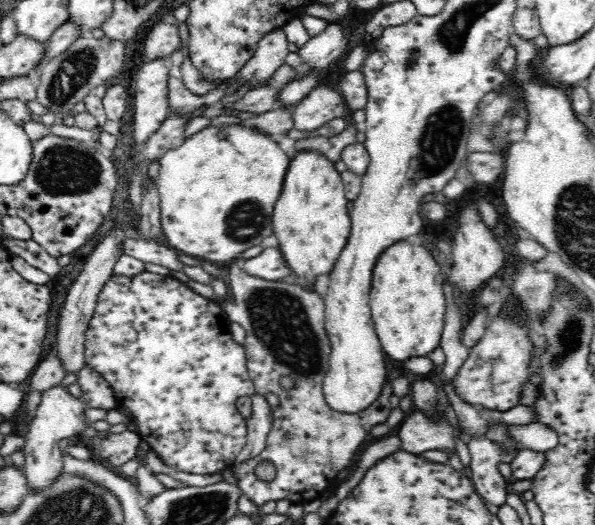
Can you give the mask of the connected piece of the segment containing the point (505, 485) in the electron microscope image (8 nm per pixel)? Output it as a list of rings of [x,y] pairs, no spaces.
[[[470,439],[467,442],[471,454],[471,481],[477,494],[489,505],[503,507],[507,505],[510,485],[499,470],[499,463],[511,463],[515,457],[503,453],[501,447],[491,439]]]

